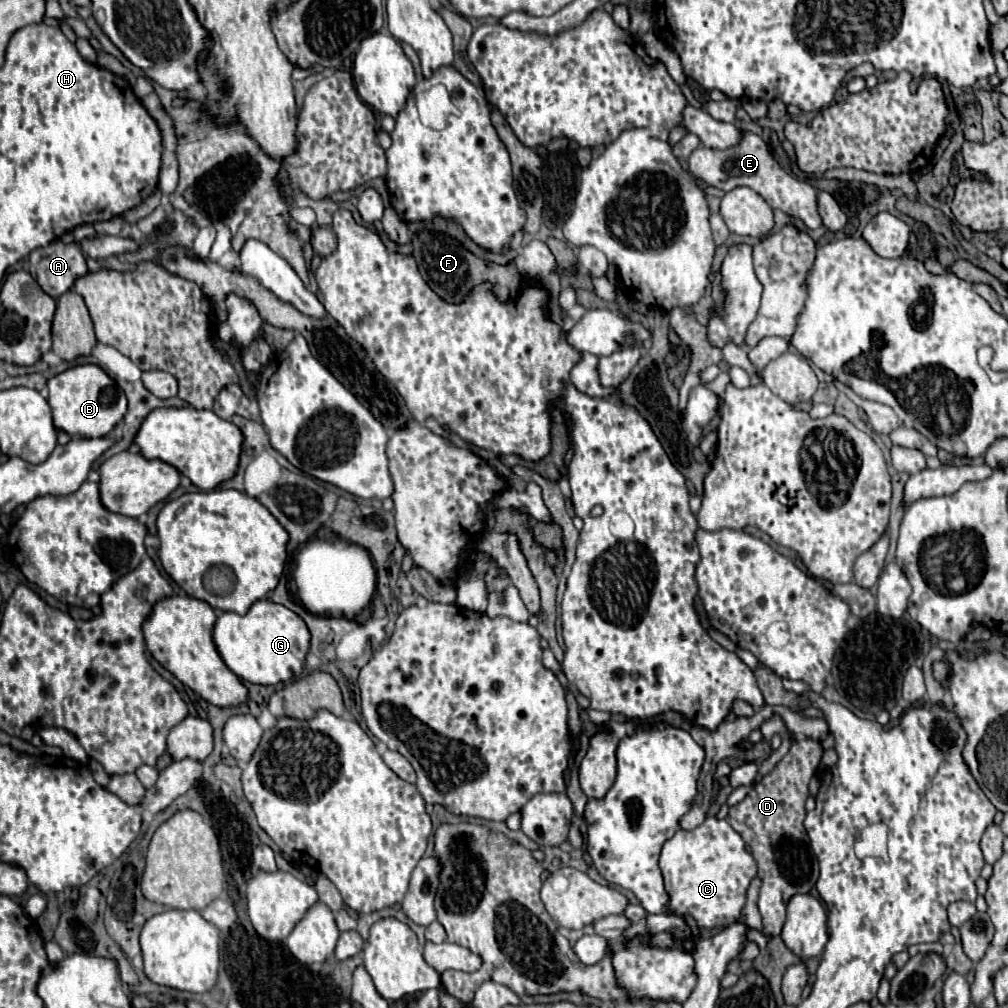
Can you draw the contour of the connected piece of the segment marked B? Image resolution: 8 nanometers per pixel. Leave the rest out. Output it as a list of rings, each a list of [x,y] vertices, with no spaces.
[[[78,365],[48,379],[48,391],[54,427],[66,431],[70,437],[106,437],[126,413],[124,391],[98,365]]]

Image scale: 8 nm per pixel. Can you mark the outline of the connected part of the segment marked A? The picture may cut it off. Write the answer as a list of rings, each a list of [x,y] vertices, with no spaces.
[[[80,225],[74,229],[74,243],[66,245],[58,239],[48,247],[40,247],[30,253],[30,275],[48,295],[58,299],[74,287],[76,279],[88,273],[86,259],[80,249],[80,239],[94,233],[96,231],[92,225]]]

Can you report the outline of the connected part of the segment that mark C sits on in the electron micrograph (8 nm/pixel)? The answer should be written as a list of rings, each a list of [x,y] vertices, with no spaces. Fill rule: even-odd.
[[[708,817],[692,831],[680,829],[672,839],[668,839],[660,853],[660,869],[670,895],[670,911],[674,915],[648,915],[648,933],[654,935],[660,931],[670,931],[680,939],[690,935],[686,915],[692,917],[698,927],[708,929],[722,929],[734,923],[746,903],[744,893],[756,877],[756,861],[750,853],[746,853],[742,837],[726,819],[716,817]]]

